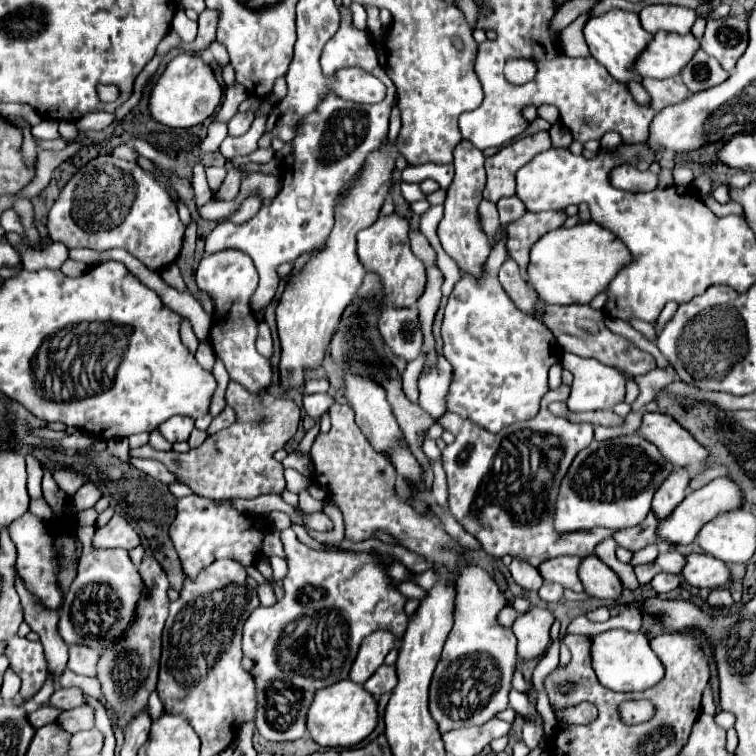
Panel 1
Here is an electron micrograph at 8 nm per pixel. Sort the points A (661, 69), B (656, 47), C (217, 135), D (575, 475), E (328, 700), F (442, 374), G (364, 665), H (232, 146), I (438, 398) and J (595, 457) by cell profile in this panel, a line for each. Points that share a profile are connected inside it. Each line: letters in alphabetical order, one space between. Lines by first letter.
A B
C
D J
E
F I
G
H

